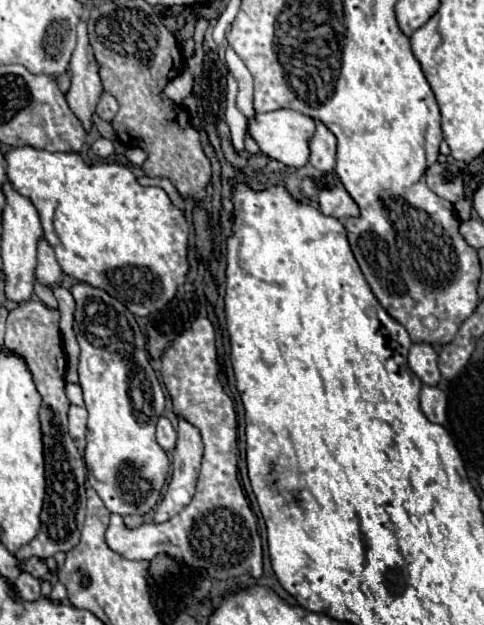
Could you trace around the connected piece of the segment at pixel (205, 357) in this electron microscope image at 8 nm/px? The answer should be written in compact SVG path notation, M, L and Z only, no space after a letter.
M197 318L163 354L161 364L175 414L185 416L203 434L205 454L197 492L177 516L163 524L149 522L137 528L127 528L123 516L111 514L105 542L113 552L127 560L151 560L155 554L165 552L189 566L205 568L213 580L231 580L243 574L259 578L263 574L263 550L257 534L257 516L249 508L237 480L237 420L233 402L223 392L217 378L219 364L211 322L207 318Z

